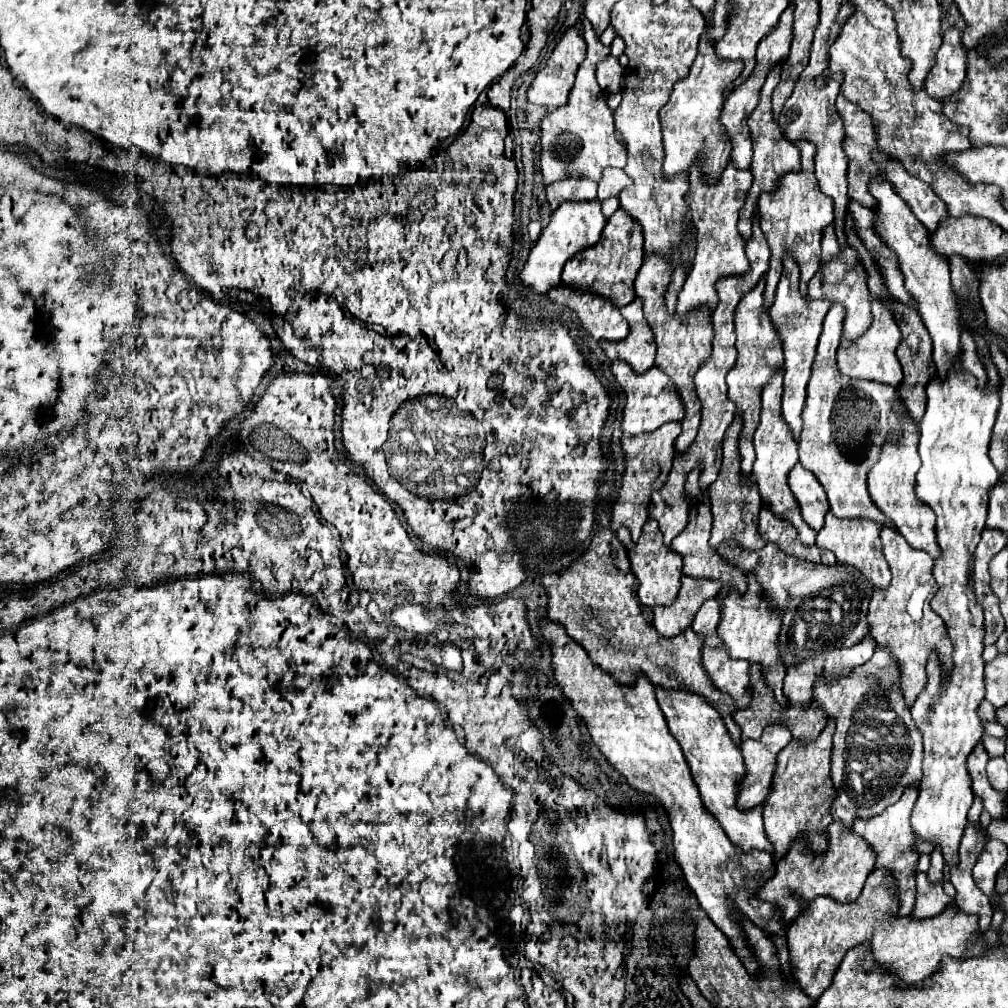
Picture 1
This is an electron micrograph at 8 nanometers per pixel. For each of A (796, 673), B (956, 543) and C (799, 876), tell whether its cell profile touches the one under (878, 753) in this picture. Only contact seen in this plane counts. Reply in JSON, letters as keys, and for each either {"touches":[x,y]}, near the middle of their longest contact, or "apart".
{"A":{"touches":[813,687]},"B":{"touches":[922,741]},"C":{"touches":[843,823]}}

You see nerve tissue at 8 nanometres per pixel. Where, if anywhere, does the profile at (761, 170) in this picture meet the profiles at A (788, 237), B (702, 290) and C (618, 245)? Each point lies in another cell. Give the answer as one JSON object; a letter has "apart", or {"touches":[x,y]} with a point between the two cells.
{"A":{"touches":[784,174]},"B":{"touches":[743,205]},"C":"apart"}

